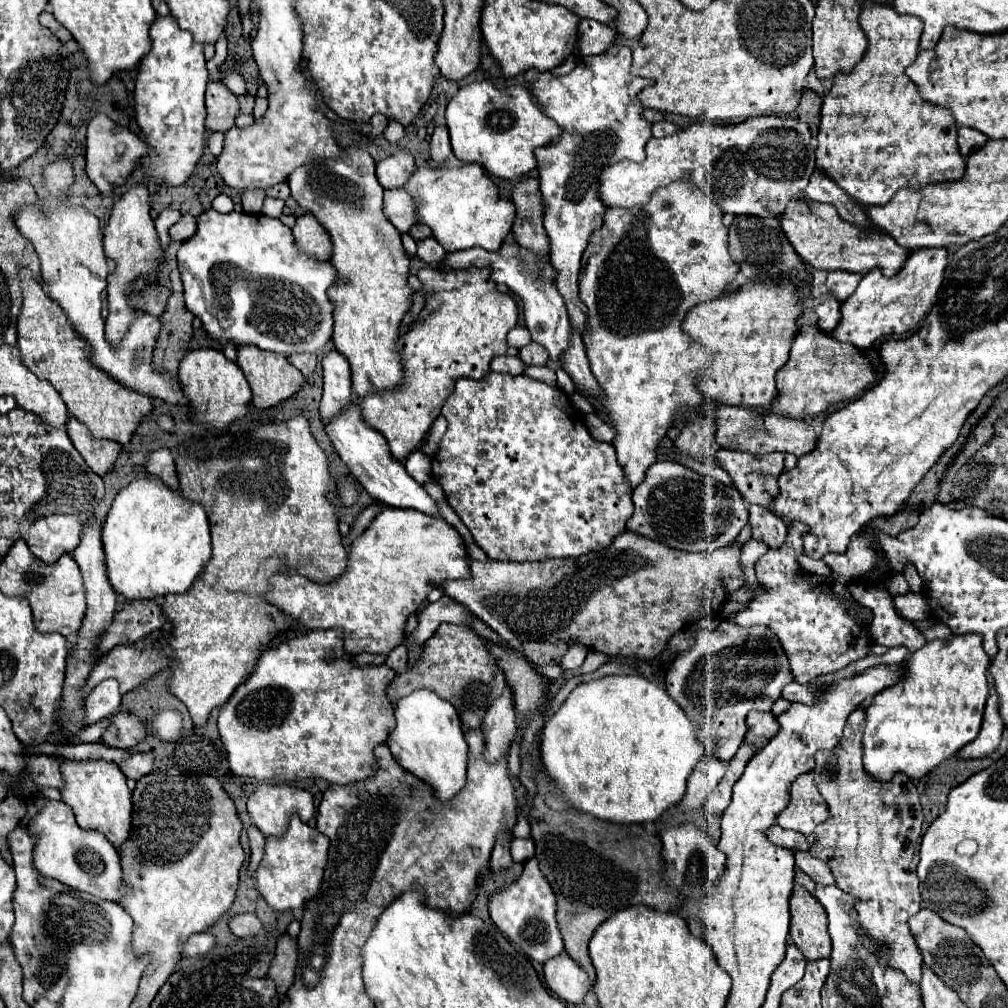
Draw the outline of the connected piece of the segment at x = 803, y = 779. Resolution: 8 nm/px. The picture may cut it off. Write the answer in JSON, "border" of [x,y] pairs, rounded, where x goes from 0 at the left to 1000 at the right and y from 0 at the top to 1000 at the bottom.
{"border":[[[802,766],[792,770],[784,780],[784,798],[772,808],[770,817],[802,829],[813,815],[819,815],[819,812],[823,810],[808,778],[808,768]]]}

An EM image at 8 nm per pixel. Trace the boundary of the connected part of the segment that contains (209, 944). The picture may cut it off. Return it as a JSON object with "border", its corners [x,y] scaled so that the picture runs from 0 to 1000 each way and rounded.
{"border":[[[198,925],[198,927],[190,927],[181,942],[181,948],[196,948],[196,946],[204,946],[208,940],[212,940],[212,929],[208,925]]]}

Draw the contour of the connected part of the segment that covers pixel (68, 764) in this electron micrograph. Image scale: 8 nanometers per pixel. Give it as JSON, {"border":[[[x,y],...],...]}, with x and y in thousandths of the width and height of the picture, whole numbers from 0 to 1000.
{"border":[[[63,754],[62,770],[65,780],[62,786],[62,796],[65,796],[75,810],[75,815],[83,823],[101,825],[107,835],[119,845],[119,839],[129,829],[131,819],[131,786],[125,780],[125,770],[117,762],[117,758],[101,756],[101,754]]]}

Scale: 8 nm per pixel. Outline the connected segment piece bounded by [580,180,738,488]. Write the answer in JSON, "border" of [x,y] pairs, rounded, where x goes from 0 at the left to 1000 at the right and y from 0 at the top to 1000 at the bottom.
{"border":[[[671,179],[661,187],[655,187],[653,190],[649,190],[647,198],[641,200],[639,204],[631,204],[631,206],[603,206],[603,210],[599,212],[599,222],[591,228],[581,248],[577,253],[575,266],[575,298],[583,304],[583,327],[579,333],[579,343],[581,343],[581,351],[585,357],[585,367],[589,369],[595,385],[597,385],[597,395],[595,399],[599,399],[599,407],[605,413],[609,425],[613,427],[613,433],[609,437],[609,444],[613,450],[613,460],[619,466],[619,474],[625,480],[625,484],[631,484],[637,476],[639,476],[639,468],[645,460],[651,458],[651,446],[653,446],[653,437],[661,433],[661,427],[667,423],[669,415],[675,413],[677,407],[681,405],[690,405],[692,401],[696,401],[698,393],[694,391],[694,387],[690,385],[690,377],[692,373],[696,373],[696,369],[702,365],[704,361],[704,353],[700,353],[700,349],[696,349],[696,341],[688,341],[679,329],[677,329],[677,319],[681,315],[681,312],[700,300],[700,298],[708,298],[718,290],[718,284],[726,278],[730,278],[732,274],[732,262],[728,262],[728,258],[722,252],[722,226],[716,222],[716,210],[714,206],[706,200],[700,198],[700,194],[696,194],[696,190],[692,190],[690,183],[685,183],[685,179]]]}

